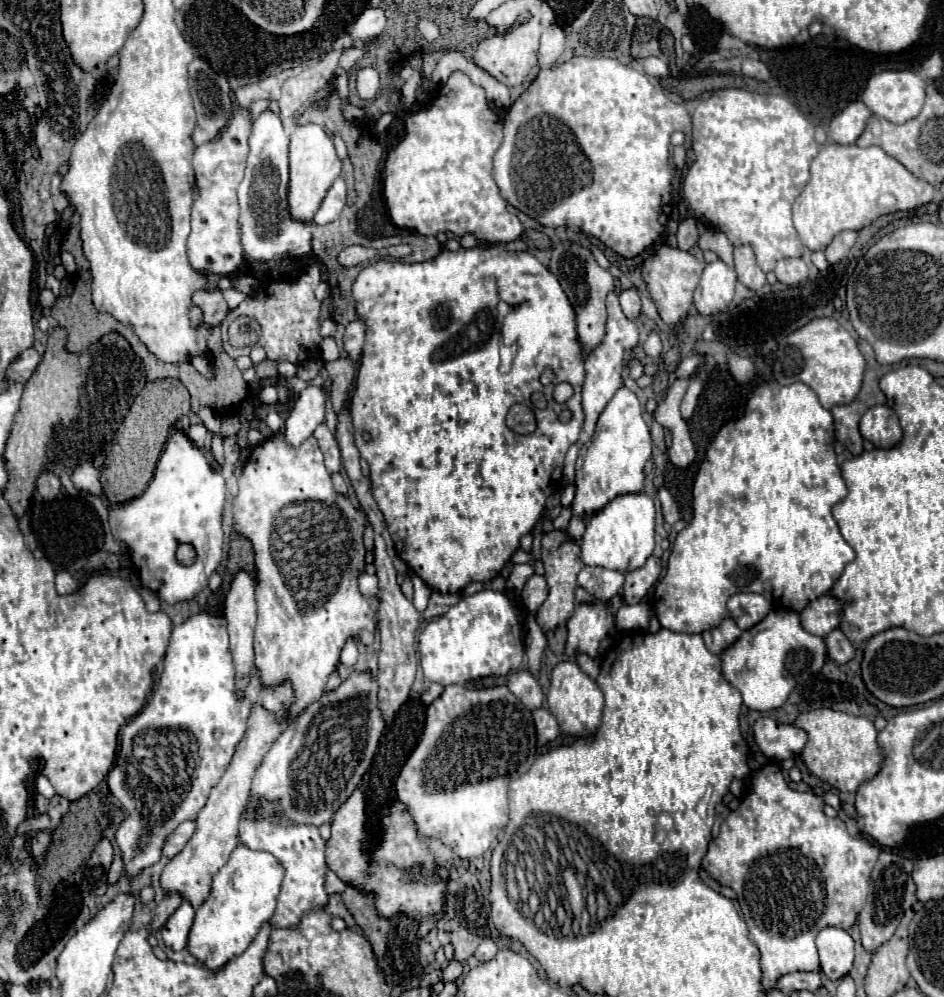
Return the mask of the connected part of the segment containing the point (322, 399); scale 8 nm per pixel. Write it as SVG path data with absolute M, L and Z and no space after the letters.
M318 385L306 387L296 403L292 405L292 411L288 419L284 421L284 427L270 433L272 435L284 435L284 441L290 447L300 447L304 439L308 439L314 429L324 421L326 415L326 395Z

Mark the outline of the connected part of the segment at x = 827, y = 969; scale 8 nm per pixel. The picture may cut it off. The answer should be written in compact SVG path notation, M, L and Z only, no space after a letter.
M826 927L816 937L820 969L830 981L838 981L852 969L854 941L848 931L838 927Z

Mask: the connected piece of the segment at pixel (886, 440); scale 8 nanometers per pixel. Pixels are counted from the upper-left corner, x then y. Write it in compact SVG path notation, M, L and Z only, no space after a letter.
M888 405L868 409L860 419L862 437L874 441L876 447L890 447L902 439L902 429L896 413Z

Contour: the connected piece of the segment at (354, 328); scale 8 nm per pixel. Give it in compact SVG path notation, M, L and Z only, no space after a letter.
M358 317L346 327L346 333L344 333L344 347L346 347L350 359L356 361L360 357L364 337L366 337L366 325L364 325L364 319Z

